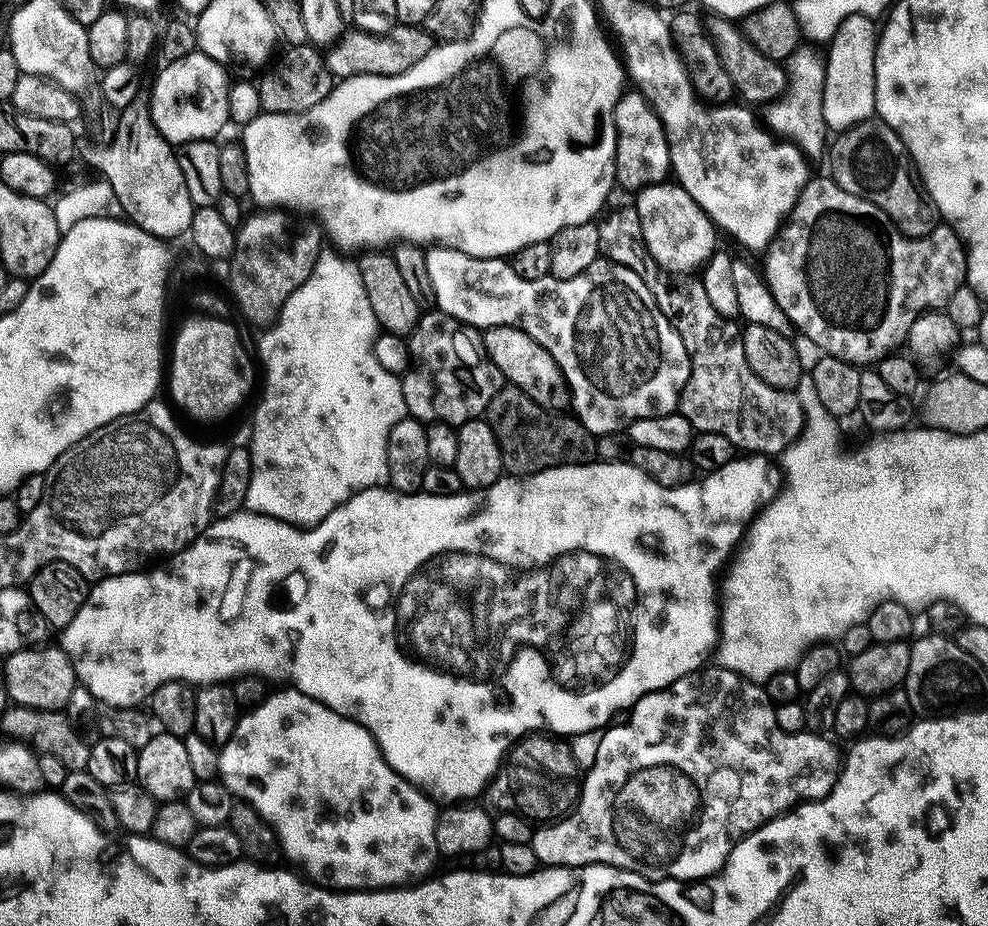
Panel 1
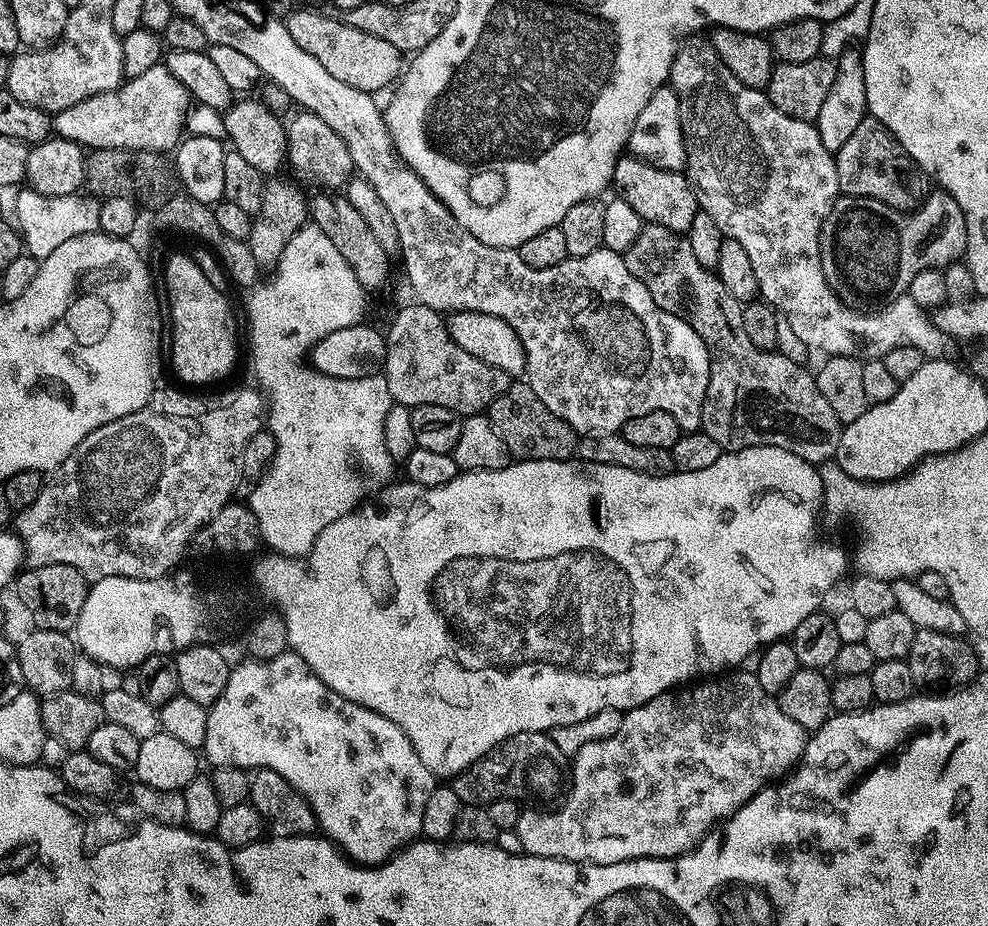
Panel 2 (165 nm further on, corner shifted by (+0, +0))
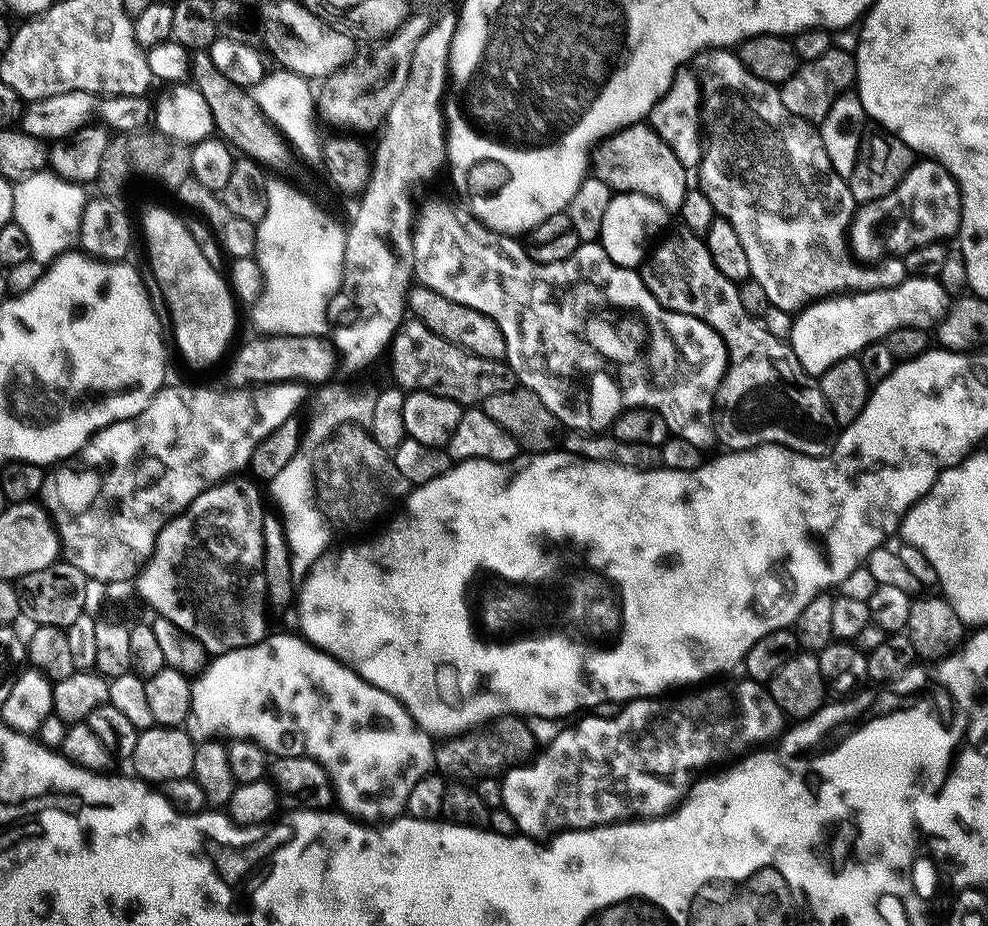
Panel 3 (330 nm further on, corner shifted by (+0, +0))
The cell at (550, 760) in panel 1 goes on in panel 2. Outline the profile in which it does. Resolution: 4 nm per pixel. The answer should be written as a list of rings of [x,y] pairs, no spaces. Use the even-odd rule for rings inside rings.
[[[523,732],[514,734],[509,740],[504,741],[493,752],[487,752],[478,762],[470,765],[465,772],[460,772],[451,781],[450,786],[454,794],[458,794],[461,805],[478,804],[487,806],[502,798],[519,801],[522,796],[528,795],[532,800],[552,800],[560,792],[560,783],[566,780],[566,764],[558,746],[552,741],[547,732]]]

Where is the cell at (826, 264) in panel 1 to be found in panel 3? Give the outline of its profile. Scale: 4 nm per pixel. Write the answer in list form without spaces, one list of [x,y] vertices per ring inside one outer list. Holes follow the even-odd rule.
[[[920,158],[913,163],[906,178],[902,178],[902,182],[898,182],[898,186],[890,194],[857,207],[852,213],[851,223],[846,228],[846,244],[851,255],[868,266],[875,265],[888,257],[904,258],[916,248],[948,242],[951,236],[953,239],[960,230],[961,210],[960,191],[954,178],[946,170],[946,166],[942,166],[936,160]]]

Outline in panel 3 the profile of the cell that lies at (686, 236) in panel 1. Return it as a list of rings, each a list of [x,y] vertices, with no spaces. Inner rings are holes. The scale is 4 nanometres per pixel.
[[[644,122],[632,124],[600,141],[593,151],[590,168],[596,177],[612,188],[613,193],[646,194],[646,198],[654,198],[670,214],[679,213],[690,190],[689,169],[674,158],[670,146],[666,146],[666,142],[662,142],[654,129]]]

